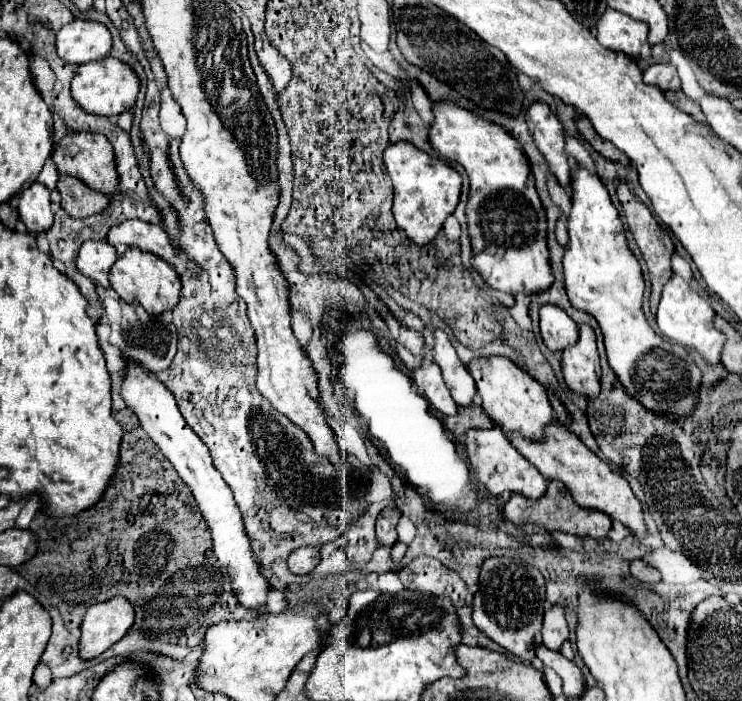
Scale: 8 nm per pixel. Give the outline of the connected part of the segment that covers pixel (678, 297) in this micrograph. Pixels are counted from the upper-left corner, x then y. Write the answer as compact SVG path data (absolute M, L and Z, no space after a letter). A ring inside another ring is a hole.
M673 274L669 278L669 282L663 288L661 302L657 306L657 326L663 332L663 336L689 350L697 350L699 354L703 354L707 362L719 362L725 336L719 330L715 330L713 316L715 312L709 306L709 302L703 300L703 296L697 294L681 276Z

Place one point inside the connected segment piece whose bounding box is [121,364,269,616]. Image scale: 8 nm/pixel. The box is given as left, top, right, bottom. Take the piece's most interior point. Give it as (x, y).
(155, 407)

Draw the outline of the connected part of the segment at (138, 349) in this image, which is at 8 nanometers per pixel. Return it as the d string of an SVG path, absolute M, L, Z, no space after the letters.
M97 284L97 294L101 296L101 304L103 304L101 322L111 328L109 344L117 346L125 356L133 358L135 362L145 366L149 372L165 370L175 358L177 346L179 346L179 336L177 336L175 324L171 322L171 312L151 316L141 308L141 304L123 302L113 288L103 288L101 284Z

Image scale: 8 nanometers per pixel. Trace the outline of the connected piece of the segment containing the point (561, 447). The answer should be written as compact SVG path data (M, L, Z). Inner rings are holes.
M551 422L543 430L543 436L539 440L527 440L527 436L519 436L519 432L505 432L505 436L547 480L561 480L569 488L573 500L579 506L601 510L609 514L613 520L631 528L635 536L645 536L647 530L641 502L631 492L629 482L609 464L605 464L597 454L593 454L571 430Z

